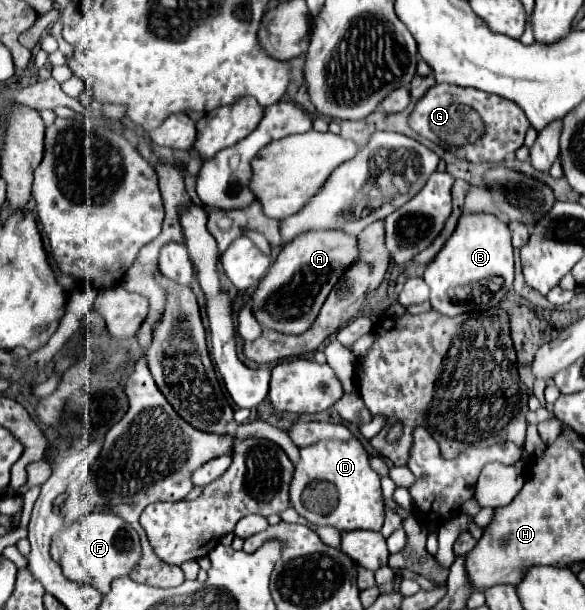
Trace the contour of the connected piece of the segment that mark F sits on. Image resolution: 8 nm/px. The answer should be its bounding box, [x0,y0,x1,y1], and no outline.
[60,512,142,594]

